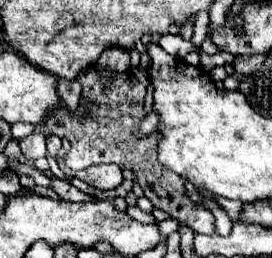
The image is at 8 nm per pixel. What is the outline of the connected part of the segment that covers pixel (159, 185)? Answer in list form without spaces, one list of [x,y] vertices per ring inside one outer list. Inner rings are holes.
[[[95,69],[81,71],[77,81],[81,81],[83,85],[81,105],[77,113],[69,113],[67,109],[55,109],[45,121],[47,133],[67,137],[71,141],[71,151],[65,155],[65,163],[73,171],[87,169],[93,163],[117,163],[123,169],[123,177],[131,183],[139,183],[145,191],[145,197],[151,199],[157,209],[163,209],[175,219],[183,221],[195,233],[213,235],[213,213],[201,203],[195,203],[185,193],[183,177],[177,177],[177,173],[165,169],[165,165],[157,161],[157,139],[161,139],[161,133],[151,131],[141,139],[135,135],[141,121],[145,119],[145,85],[129,71],[119,73],[111,89],[95,89],[101,87],[101,77],[95,73]]]

